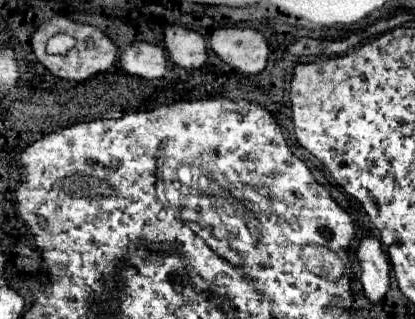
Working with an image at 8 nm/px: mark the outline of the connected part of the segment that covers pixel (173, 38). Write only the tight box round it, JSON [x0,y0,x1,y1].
[165,26,207,68]

